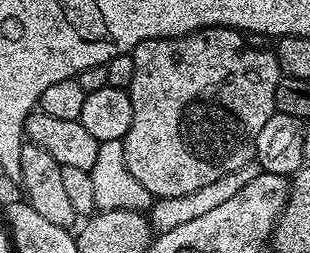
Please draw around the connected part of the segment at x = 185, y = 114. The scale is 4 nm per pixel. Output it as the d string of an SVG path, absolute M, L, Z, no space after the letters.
M222 26L213 29L199 29L193 33L187 33L181 37L155 37L138 43L138 47L132 49L134 59L134 83L130 83L128 94L130 103L134 107L134 120L130 123L130 131L124 136L124 151L126 167L142 187L152 193L153 198L181 197L190 195L190 191L198 191L198 187L207 187L214 183L214 179L222 179L222 175L230 175L230 171L238 171L242 167L252 165L256 156L256 140L258 131L266 127L266 119L270 119L276 112L274 103L274 91L278 91L278 83L282 76L278 67L278 59L271 48L255 49L248 45L249 38L239 29L223 29Z

